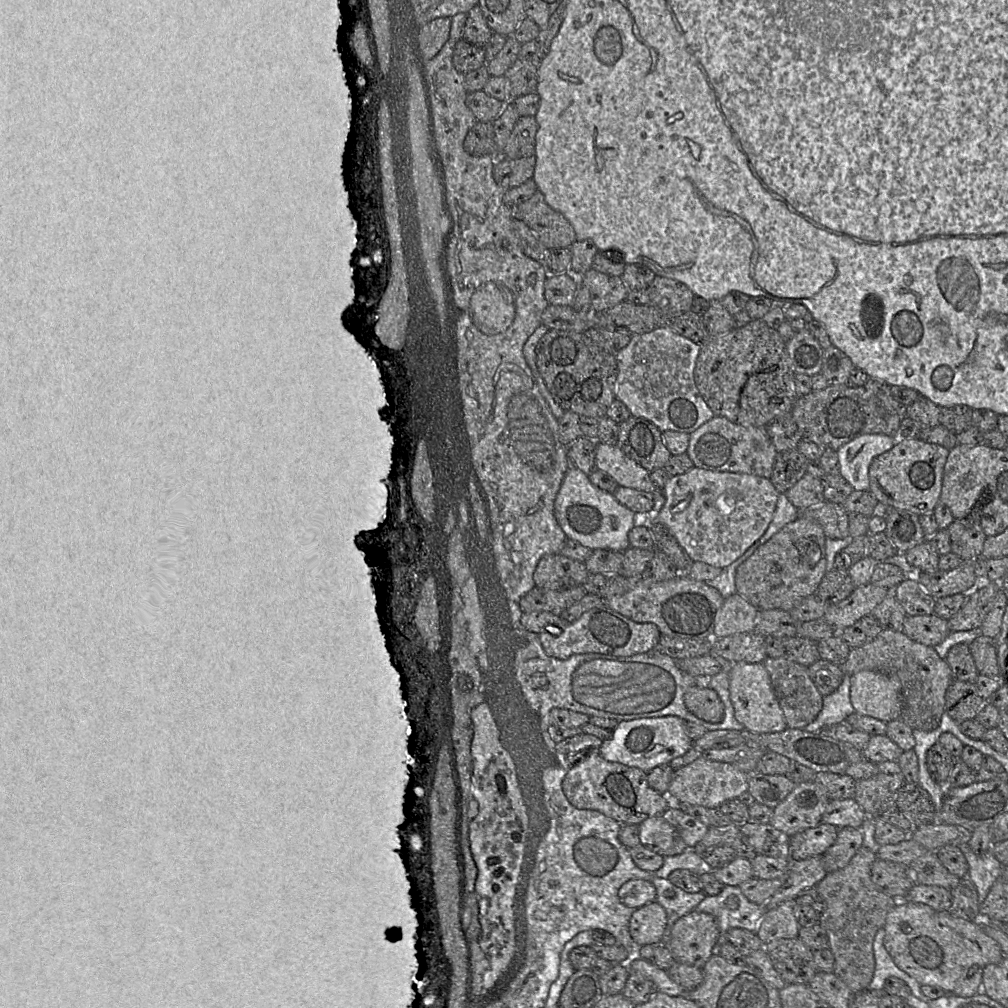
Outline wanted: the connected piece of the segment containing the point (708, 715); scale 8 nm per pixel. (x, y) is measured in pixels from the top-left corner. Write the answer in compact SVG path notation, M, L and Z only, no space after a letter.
M693 686L684 695L686 708L708 722L720 722L724 716L724 704L710 687Z

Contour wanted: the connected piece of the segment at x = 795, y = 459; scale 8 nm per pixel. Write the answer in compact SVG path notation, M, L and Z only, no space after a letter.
M797 449L778 452L771 477L778 493L786 493L807 473L808 459Z

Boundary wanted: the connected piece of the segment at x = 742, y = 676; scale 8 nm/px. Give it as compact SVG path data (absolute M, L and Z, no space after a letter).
M733 663L729 670L729 684L735 718L745 730L756 733L774 733L787 728L764 663Z

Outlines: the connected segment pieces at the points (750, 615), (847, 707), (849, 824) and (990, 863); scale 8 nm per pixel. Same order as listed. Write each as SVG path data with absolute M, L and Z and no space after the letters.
M734 594L724 599L715 615L713 639L733 634L753 632L758 609L742 596Z
M845 673L840 686L823 697L822 709L814 721L804 728L806 731L820 732L823 728L834 728L855 712L850 699L851 676Z
M854 798L830 799L822 816L822 823L837 828L861 828L867 814Z
M969 845L958 846L962 849L968 863L967 878L974 884L979 903L985 900L989 890L1002 873L1003 865L992 852L976 853Z

